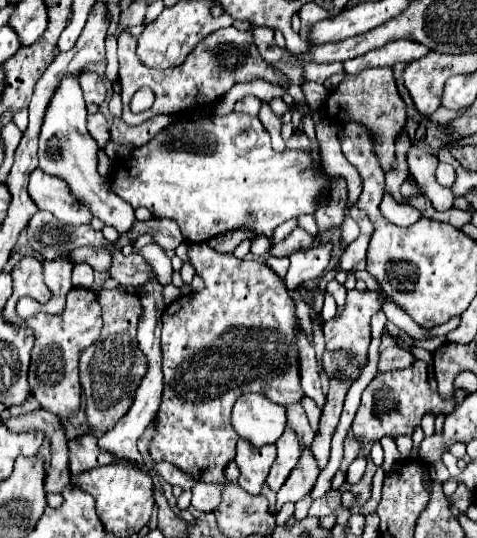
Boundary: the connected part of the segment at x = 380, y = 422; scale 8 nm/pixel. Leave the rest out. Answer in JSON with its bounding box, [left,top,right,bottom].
[353,360,453,446]

